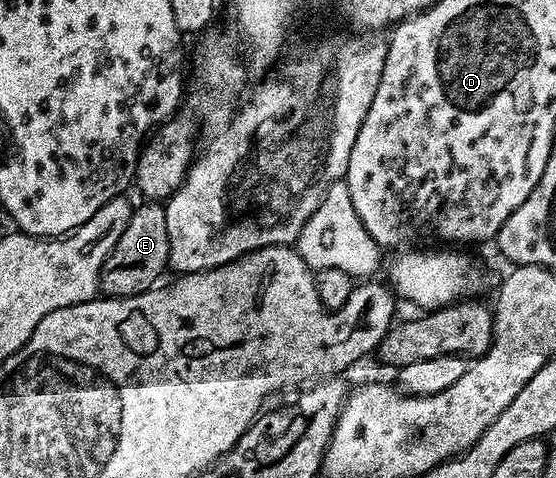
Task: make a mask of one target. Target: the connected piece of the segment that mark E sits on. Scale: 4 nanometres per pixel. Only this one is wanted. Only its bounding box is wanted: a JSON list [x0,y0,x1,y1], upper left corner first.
[100,201,168,299]

